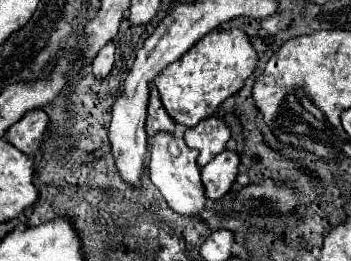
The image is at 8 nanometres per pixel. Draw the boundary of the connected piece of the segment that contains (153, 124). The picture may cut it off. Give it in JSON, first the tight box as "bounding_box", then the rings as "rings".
{"bounding_box":[146,84,178,136],"rings":[[[152,84],[152,86],[150,86],[148,120],[146,120],[146,132],[148,132],[148,136],[156,136],[160,130],[174,134],[176,126],[178,126],[178,124],[166,114],[166,110],[164,110],[164,106],[162,106],[162,102],[160,102],[158,90],[156,90],[156,86]]]}

